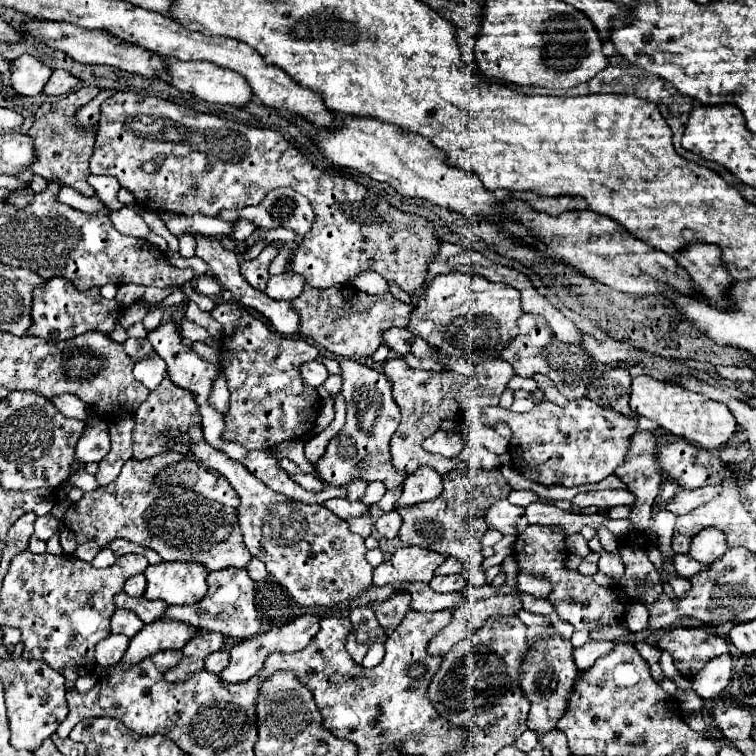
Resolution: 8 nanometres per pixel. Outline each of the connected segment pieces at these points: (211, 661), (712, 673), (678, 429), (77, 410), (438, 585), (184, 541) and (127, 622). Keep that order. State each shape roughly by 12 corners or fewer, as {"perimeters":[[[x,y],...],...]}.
{"perimeters":[[[217,651],[205,661],[205,669],[221,673],[229,665],[229,653]],[[731,655],[711,659],[693,689],[701,699],[717,697],[731,677]],[[649,375],[629,405],[665,431],[717,449],[737,429],[725,405]],[[59,395],[51,401],[63,417],[85,421],[87,403],[75,395]],[[461,573],[433,577],[437,593],[461,591],[467,583]],[[129,459],[65,511],[77,543],[121,537],[165,561],[245,569],[237,509]],[[127,609],[111,617],[111,633],[135,637],[143,621]]]}

